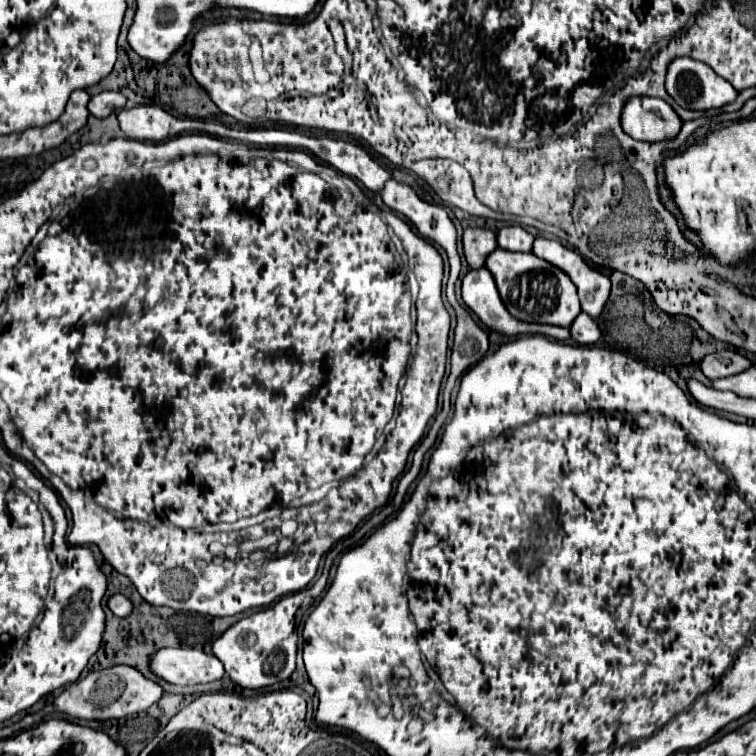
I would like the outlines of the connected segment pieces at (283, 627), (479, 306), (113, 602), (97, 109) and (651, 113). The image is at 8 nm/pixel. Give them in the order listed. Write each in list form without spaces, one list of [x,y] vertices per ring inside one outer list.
[[[327,570],[325,574],[313,584],[313,588],[307,588],[307,590],[301,590],[297,594],[287,594],[283,596],[279,602],[275,602],[273,606],[269,606],[267,610],[261,610],[249,618],[243,618],[239,622],[235,622],[233,626],[229,626],[215,642],[213,642],[213,656],[221,660],[223,668],[225,668],[225,674],[241,688],[247,688],[247,690],[259,690],[259,688],[265,688],[265,686],[273,686],[273,684],[279,684],[283,680],[287,680],[293,670],[295,670],[295,654],[297,654],[297,616],[299,616],[299,610],[305,610],[305,608],[311,608],[315,604],[315,600],[323,594],[325,590],[325,584],[327,584]]]
[[[479,268],[479,270],[469,270],[461,282],[461,298],[463,302],[479,316],[479,320],[499,332],[499,334],[505,334],[505,336],[521,336],[521,334],[541,334],[541,336],[547,336],[547,338],[555,338],[555,340],[569,340],[569,328],[561,328],[561,326],[549,326],[549,324],[527,324],[527,322],[521,322],[517,318],[513,318],[503,302],[501,302],[501,296],[497,294],[497,288],[495,288],[495,282],[493,282],[493,276],[489,274],[487,268]]]
[[[113,594],[113,596],[109,596],[107,606],[109,606],[109,610],[111,610],[115,616],[119,616],[119,618],[127,616],[127,614],[131,612],[131,608],[133,608],[131,602],[129,602],[129,598],[123,596],[123,594]]]
[[[101,92],[97,96],[93,96],[87,104],[89,112],[95,116],[95,118],[107,118],[109,114],[113,114],[115,110],[123,108],[125,106],[125,96],[119,94],[119,92]]]
[[[633,96],[625,100],[621,128],[635,140],[659,142],[677,136],[681,130],[681,118],[661,98]]]

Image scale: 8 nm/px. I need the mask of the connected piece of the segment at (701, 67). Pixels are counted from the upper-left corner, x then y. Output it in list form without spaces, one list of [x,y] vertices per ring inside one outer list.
[[[689,56],[673,58],[673,62],[667,66],[667,78],[665,78],[665,88],[669,96],[683,108],[689,110],[709,110],[709,108],[721,108],[727,102],[731,102],[737,96],[737,90],[729,82],[725,82],[721,76],[713,72],[707,64],[693,60]]]

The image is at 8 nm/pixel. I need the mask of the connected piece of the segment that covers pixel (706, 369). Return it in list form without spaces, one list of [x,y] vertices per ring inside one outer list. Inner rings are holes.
[[[723,350],[723,352],[707,354],[699,362],[701,372],[709,380],[717,380],[717,378],[739,374],[739,372],[747,370],[749,366],[751,366],[751,360],[747,356],[743,356],[741,352],[735,352],[735,350]]]

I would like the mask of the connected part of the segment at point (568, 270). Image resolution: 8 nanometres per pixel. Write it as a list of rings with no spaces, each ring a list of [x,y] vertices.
[[[535,238],[533,254],[561,268],[573,280],[573,284],[579,290],[583,312],[587,312],[591,318],[597,318],[601,314],[611,290],[611,282],[605,274],[591,268],[581,258],[581,254],[565,248],[561,242],[555,242],[555,240]]]

